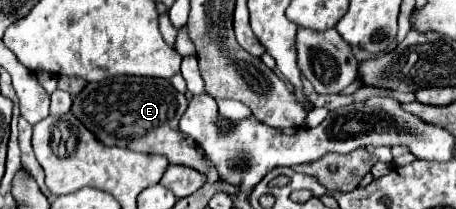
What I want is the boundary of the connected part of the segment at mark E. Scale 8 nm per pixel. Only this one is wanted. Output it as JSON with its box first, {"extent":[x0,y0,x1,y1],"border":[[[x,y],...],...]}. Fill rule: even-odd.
{"extent":[71,76,219,182],"border":[[[115,76],[113,80],[91,82],[73,98],[71,112],[81,124],[95,134],[105,146],[121,146],[143,154],[161,154],[171,164],[185,164],[207,176],[207,182],[217,182],[219,174],[201,154],[193,138],[185,138],[179,130],[179,118],[187,108],[187,98],[165,78]]]}

